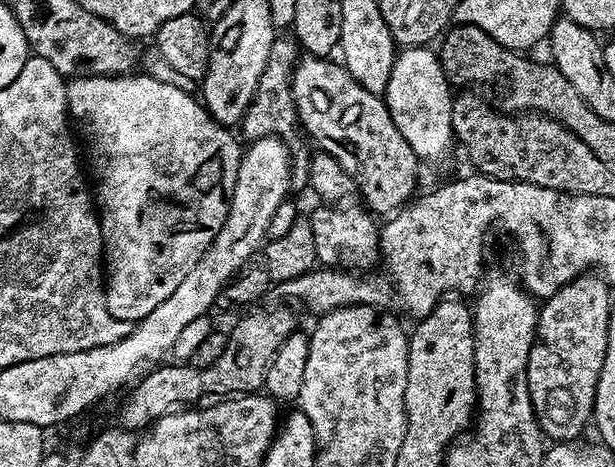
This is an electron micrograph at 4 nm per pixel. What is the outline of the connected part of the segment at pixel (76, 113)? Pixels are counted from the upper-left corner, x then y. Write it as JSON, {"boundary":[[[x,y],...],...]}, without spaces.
{"boundary":[[[130,73],[127,75],[79,75],[70,78],[65,85],[65,96],[69,106],[69,114],[85,126],[89,134],[89,151],[93,154],[95,162],[101,166],[101,176],[95,183],[95,203],[99,208],[101,220],[101,242],[103,244],[103,275],[105,284],[105,303],[109,306],[109,312],[115,317],[126,319],[131,324],[136,324],[151,313],[175,289],[179,289],[179,281],[195,269],[195,265],[203,257],[203,253],[213,243],[213,238],[219,233],[221,226],[225,224],[225,218],[229,216],[229,197],[233,193],[233,186],[237,183],[237,170],[241,164],[243,147],[237,144],[237,139],[232,135],[228,126],[215,122],[205,110],[202,100],[194,97],[190,92],[179,89],[167,81],[159,81],[148,73]]]}

